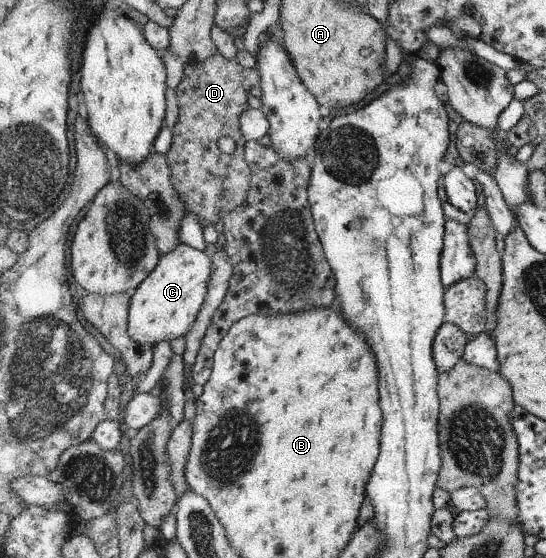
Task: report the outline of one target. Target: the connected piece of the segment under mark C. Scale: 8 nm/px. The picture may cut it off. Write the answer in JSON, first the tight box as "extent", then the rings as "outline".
{"extent":[129,243,212,346],"outline":[[[186,243],[162,254],[158,268],[133,292],[129,312],[132,338],[139,343],[156,346],[170,340],[175,344],[180,336],[187,336],[209,298],[212,268],[211,256],[206,251]]]}

